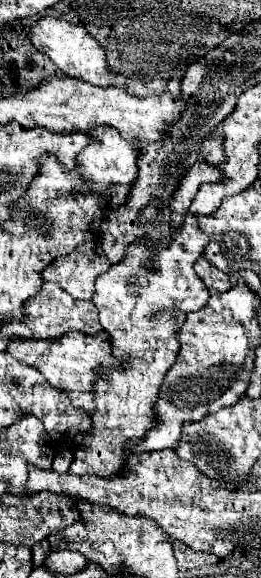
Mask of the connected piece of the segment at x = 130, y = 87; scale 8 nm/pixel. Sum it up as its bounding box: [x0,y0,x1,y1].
[27,17,168,97]

